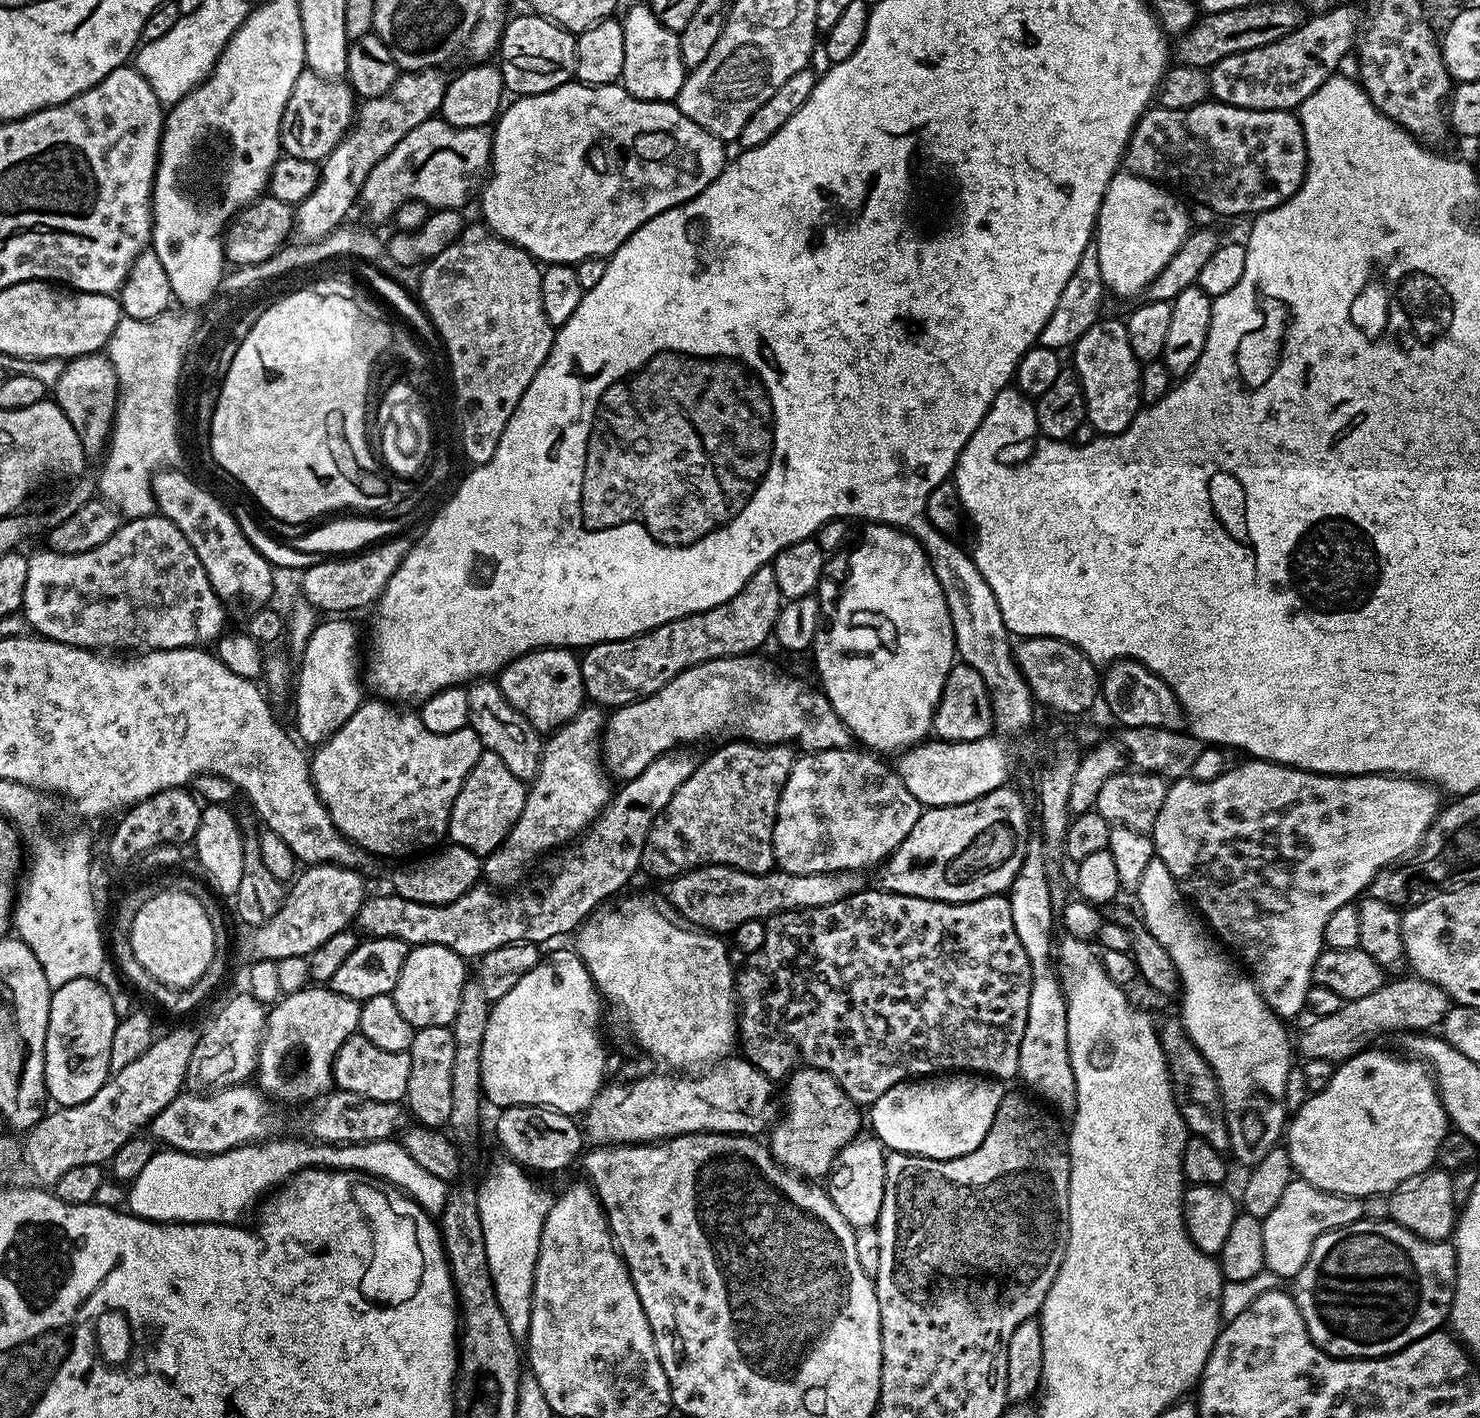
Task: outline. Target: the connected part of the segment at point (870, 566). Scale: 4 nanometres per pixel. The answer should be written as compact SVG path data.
M869 523L865 528L868 529L865 530L860 545L845 560L840 556L834 557L833 560L831 557L824 565L824 576L820 580L818 599L823 615L826 617L826 630L817 632L816 642L812 645L810 652L811 655L816 655L816 672L820 675L819 687L828 697L830 706L834 706L838 718L842 718L844 725L852 732L853 737L857 741L861 740L859 743L873 753L893 752L893 754L899 754L905 748L912 748L929 739L932 732L932 719L936 713L942 690L946 686L946 678L950 674L952 665L958 660L956 639L950 622L950 610L946 606L946 598L942 594L940 579L934 574L928 561L928 555L924 552L924 547L902 528L892 528L889 524L873 523Z

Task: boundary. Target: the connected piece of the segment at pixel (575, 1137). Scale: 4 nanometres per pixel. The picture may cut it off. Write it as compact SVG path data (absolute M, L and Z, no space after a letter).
M541 1104L510 1106L499 1115L496 1120L496 1140L521 1168L533 1173L560 1172L570 1167L576 1159L576 1163L581 1159L580 1147L585 1146L586 1140L581 1125L573 1117L562 1114L556 1108L543 1108Z

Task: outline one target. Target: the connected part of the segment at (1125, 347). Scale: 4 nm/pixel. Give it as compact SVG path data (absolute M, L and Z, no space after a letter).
M1123 319L1095 321L1078 338L1074 345L1072 360L1074 371L1080 377L1080 385L1086 398L1086 420L1093 424L1097 433L1113 436L1130 426L1142 407L1140 399L1141 361L1136 359L1128 341L1128 325Z

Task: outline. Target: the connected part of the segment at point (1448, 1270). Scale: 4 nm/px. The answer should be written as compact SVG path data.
M1392 1219L1387 1220L1355 1220L1341 1228L1330 1230L1314 1242L1314 1250L1310 1250L1310 1258L1306 1258L1306 1266L1294 1278L1294 1295L1296 1305L1308 1327L1310 1338L1327 1356L1336 1356L1339 1360L1374 1360L1382 1356L1391 1356L1392 1353L1402 1350L1410 1342L1422 1338L1426 1334L1437 1331L1440 1324L1449 1319L1452 1310L1452 1299L1456 1293L1456 1249L1451 1243L1443 1240L1423 1240L1410 1230L1398 1226Z

